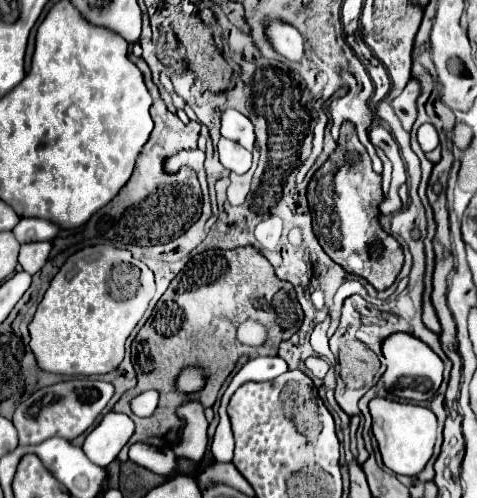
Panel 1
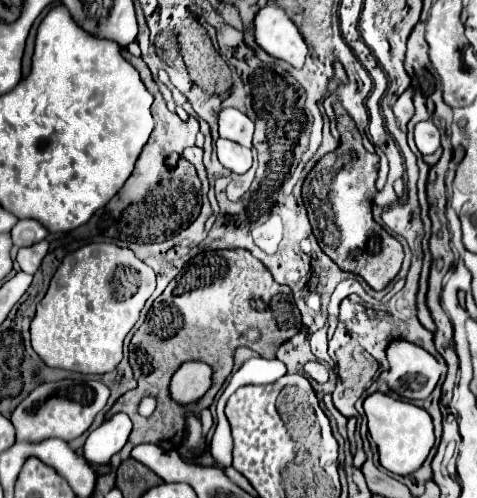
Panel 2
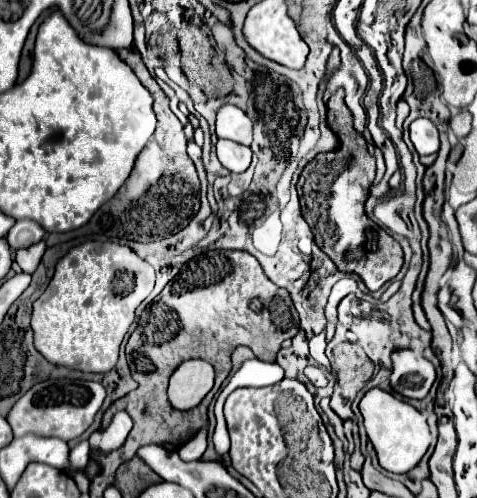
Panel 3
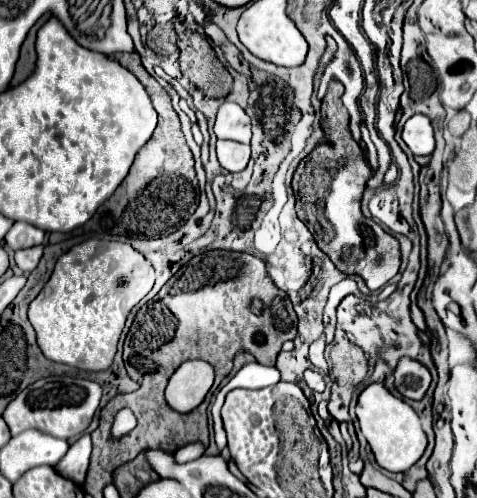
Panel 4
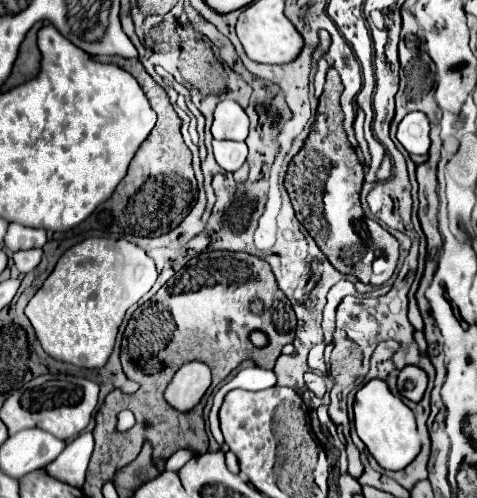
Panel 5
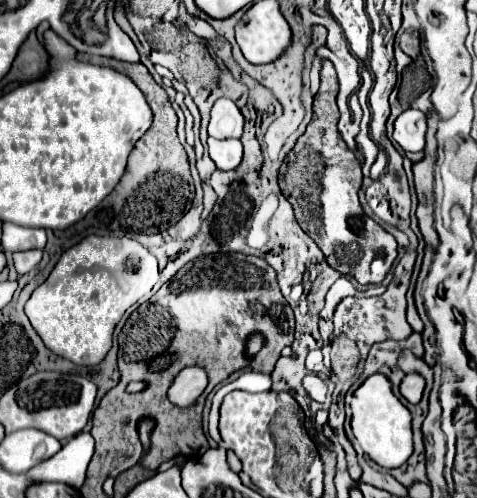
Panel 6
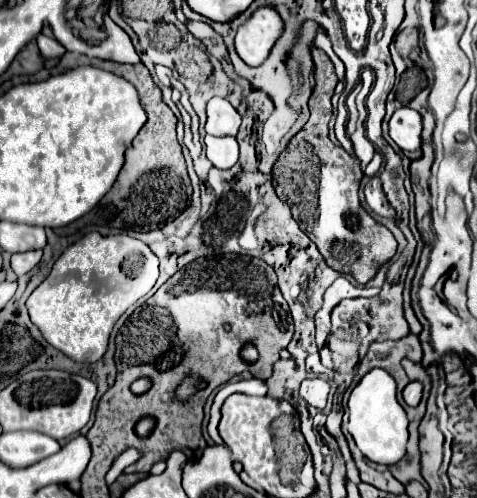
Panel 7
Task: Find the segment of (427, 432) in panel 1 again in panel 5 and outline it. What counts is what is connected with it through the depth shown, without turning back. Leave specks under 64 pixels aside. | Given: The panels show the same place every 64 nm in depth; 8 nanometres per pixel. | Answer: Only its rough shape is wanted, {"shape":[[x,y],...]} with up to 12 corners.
{"shape":[[380,378],[354,400],[354,428],[384,470],[420,452],[414,412]]}

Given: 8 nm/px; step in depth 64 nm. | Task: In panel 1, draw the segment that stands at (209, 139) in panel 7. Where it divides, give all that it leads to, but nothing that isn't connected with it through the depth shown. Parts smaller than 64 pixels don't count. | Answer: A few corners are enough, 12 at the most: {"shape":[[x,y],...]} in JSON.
{"shape":[[218,140],[222,166],[244,174],[252,152],[232,140]]}

